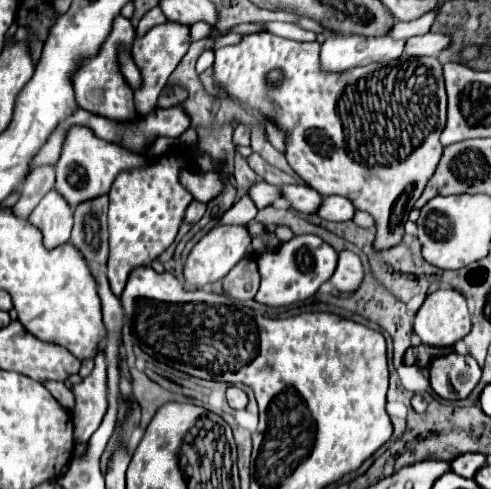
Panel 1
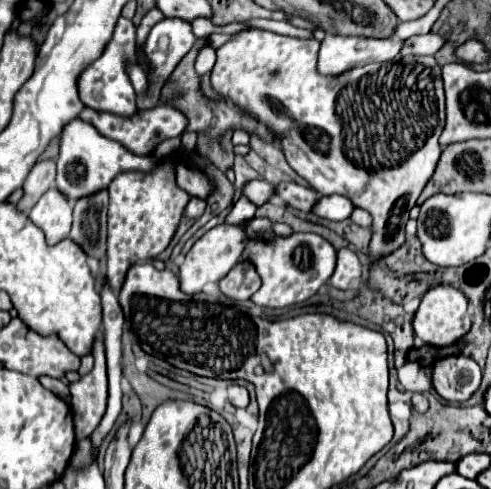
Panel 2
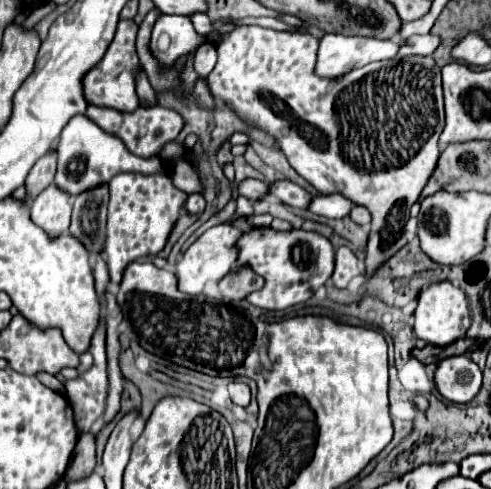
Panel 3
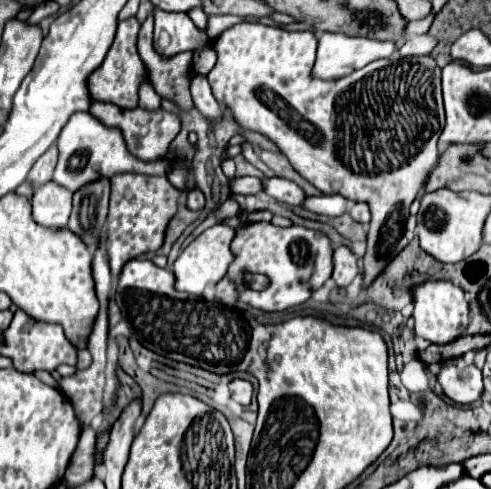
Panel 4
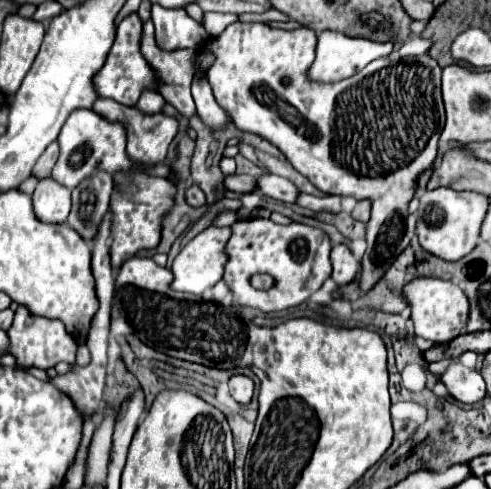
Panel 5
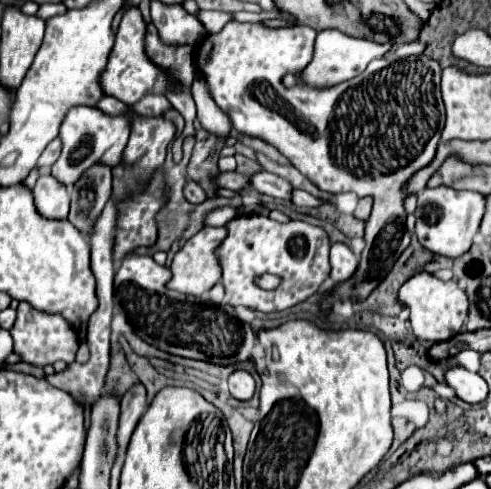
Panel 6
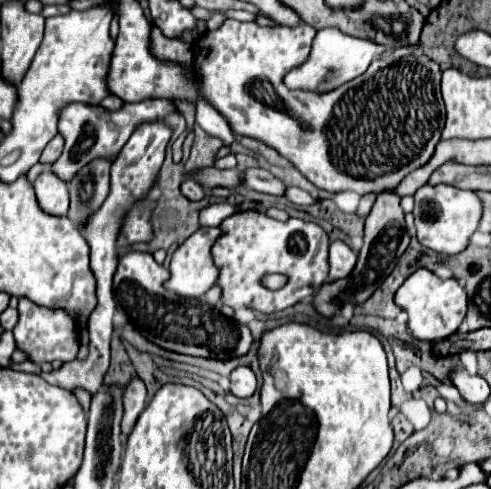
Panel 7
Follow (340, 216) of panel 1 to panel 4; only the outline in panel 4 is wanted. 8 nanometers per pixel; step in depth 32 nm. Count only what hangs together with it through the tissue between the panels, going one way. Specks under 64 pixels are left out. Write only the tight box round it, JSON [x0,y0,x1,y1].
[302,194,346,216]

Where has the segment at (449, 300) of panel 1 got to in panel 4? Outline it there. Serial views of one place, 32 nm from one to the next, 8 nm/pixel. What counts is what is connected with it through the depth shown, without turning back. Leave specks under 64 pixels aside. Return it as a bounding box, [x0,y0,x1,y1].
[410,280,468,344]

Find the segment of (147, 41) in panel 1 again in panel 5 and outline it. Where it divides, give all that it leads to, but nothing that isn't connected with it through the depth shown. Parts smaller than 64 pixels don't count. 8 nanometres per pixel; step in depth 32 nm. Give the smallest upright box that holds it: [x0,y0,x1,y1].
[152,4,210,50]

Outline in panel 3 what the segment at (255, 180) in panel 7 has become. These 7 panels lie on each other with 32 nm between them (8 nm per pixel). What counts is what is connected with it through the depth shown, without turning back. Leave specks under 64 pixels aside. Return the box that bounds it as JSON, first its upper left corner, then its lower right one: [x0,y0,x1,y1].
[268,180,312,208]

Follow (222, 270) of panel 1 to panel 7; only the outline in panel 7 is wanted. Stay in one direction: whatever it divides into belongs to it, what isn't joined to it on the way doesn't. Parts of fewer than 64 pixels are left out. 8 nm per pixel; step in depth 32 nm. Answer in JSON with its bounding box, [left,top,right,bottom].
[164,228,218,298]

